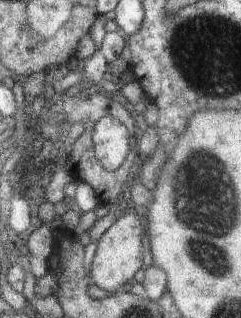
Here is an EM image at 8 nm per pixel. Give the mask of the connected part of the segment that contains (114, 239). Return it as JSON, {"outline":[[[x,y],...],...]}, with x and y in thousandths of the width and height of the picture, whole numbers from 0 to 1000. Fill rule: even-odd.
{"outline":[[[539,660],[502,682],[423,739],[407,786],[386,818],[382,865],[390,890],[456,925],[502,915],[510,896],[556,887],[568,858],[593,840],[593,745],[602,720],[577,676]]]}

